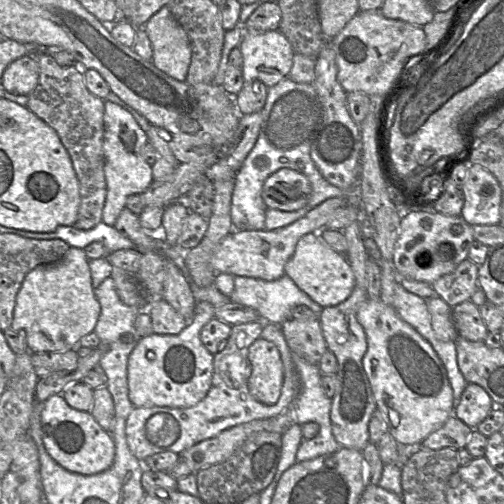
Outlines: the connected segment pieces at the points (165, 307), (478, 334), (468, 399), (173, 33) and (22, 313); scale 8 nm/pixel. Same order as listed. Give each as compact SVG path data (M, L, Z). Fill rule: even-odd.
M163 299L150 301L146 304L145 309L151 317L155 334L178 335L189 322Z
M471 300L453 307L452 315L459 337L473 342L484 341L488 330L479 308Z
M467 383L454 415L475 429L488 416L493 404L497 405L480 385Z
M168 6L151 16L143 29L152 45L153 64L168 76L185 80L192 56L191 43Z
M70 247L58 261L38 265L25 276L16 296L11 328L22 332L31 353L77 350L79 340L94 332L100 316L94 290L84 249Z

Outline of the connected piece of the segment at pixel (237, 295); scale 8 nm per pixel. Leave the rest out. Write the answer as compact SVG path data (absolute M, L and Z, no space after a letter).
M286 274L274 281L265 281L246 276L234 276L234 291L231 301L254 309L264 322L280 325L291 317L291 312L298 305L305 305L314 313L320 315L323 307L314 302L295 282Z

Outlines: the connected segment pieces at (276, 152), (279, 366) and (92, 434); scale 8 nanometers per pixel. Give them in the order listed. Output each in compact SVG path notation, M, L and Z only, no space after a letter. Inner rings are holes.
M285 77L268 88L261 111L262 123L258 139L234 178L231 198L231 221L234 230L274 230L285 227L303 217L309 210L327 199L345 197L340 188L330 184L311 158L313 135L323 120L323 106L313 83L297 83ZM281 168L303 174L311 185L308 204L296 211L267 208L262 198L264 181Z
M259 337L249 346L248 363L251 366L251 374L248 377L250 394L265 405L276 404L283 385L283 362L277 346L273 342Z
M53 395L41 405L42 440L50 456L73 473L92 475L109 469L115 459L115 442L91 412L72 408L62 396Z

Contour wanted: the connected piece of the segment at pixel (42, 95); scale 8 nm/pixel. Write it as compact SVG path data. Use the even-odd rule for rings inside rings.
M34 50L29 55L39 66L39 80L28 95L26 106L51 126L68 151L79 181L80 205L74 227L88 230L102 221L107 195L104 173L104 101L86 87L79 66L61 66L47 50Z

